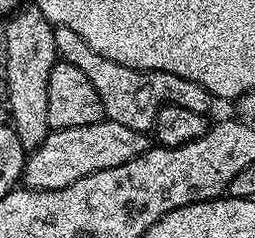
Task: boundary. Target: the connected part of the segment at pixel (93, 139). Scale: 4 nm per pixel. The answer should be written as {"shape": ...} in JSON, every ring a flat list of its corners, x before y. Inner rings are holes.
{"shape":[[107,118,90,126,57,128,49,132,42,146,27,153,22,184,34,190,62,190,62,186,70,186,78,182,78,178,86,178,86,174,122,166,130,162,130,158,138,158,147,152,149,147,149,133,130,130,130,126,121,126]]}

